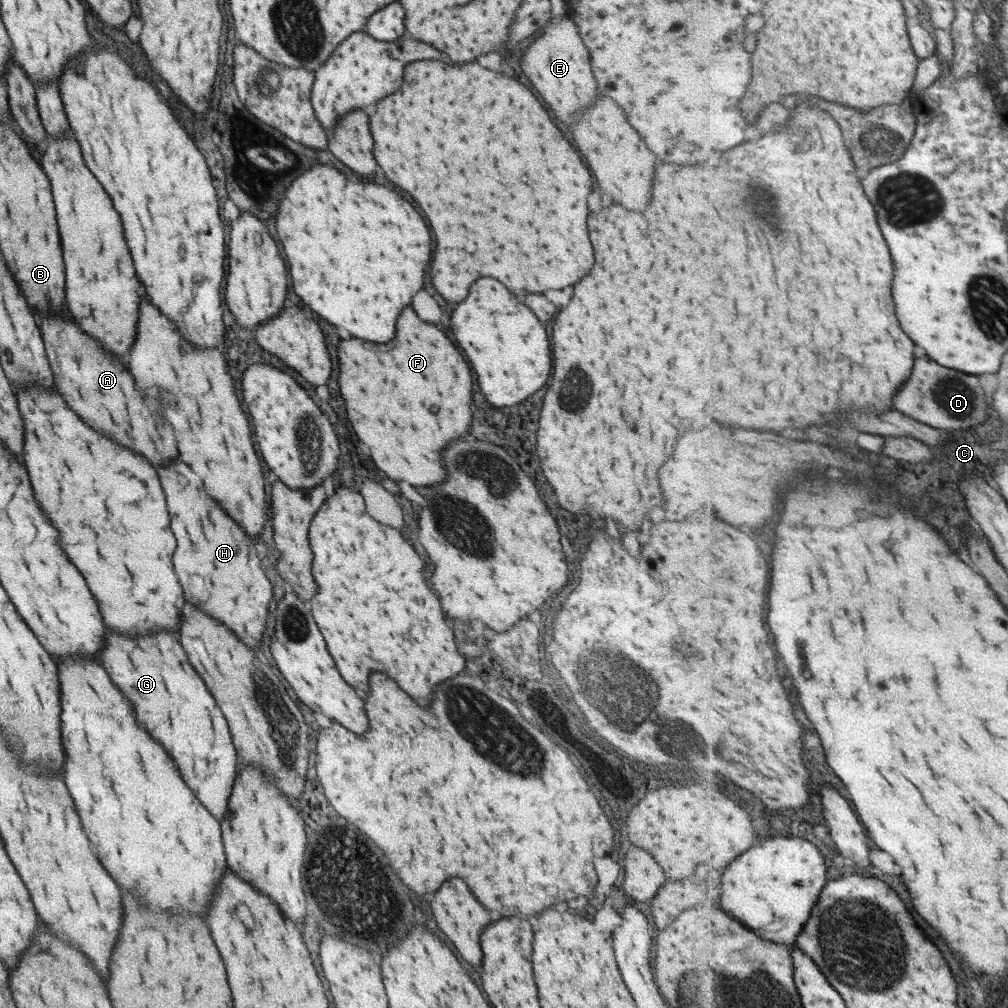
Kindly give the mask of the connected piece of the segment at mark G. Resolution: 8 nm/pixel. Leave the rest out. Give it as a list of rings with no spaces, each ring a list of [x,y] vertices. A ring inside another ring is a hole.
[[[106,630],[106,636],[106,648],[100,654],[100,662],[106,668],[110,680],[114,680],[114,686],[120,688],[126,694],[126,698],[134,704],[136,720],[148,730],[154,740],[162,744],[194,796],[216,820],[222,820],[228,810],[228,800],[240,764],[225,716],[221,708],[218,708],[209,688],[206,688],[205,681],[190,666],[188,656],[182,650],[178,638],[166,632],[144,638],[120,638],[110,630]]]

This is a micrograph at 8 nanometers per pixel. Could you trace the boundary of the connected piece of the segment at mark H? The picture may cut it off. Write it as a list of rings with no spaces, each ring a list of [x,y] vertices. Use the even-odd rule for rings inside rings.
[[[180,458],[172,466],[158,468],[160,482],[166,494],[172,530],[178,540],[174,552],[174,570],[184,590],[184,600],[190,600],[202,612],[210,612],[222,621],[246,646],[261,652],[260,642],[266,630],[268,604],[274,598],[272,584],[260,566],[256,546],[234,524],[234,519],[204,492],[200,478],[190,472]]]

